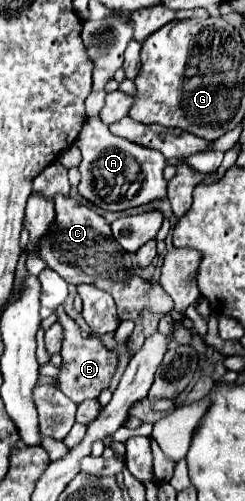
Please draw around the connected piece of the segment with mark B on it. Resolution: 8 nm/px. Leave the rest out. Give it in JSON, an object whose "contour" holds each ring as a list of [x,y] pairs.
{"contour":[[[59,307],[57,313],[59,313],[59,321],[61,321],[63,329],[65,329],[63,349],[61,349],[63,363],[59,367],[59,375],[55,377],[57,389],[61,393],[65,393],[75,403],[83,403],[85,399],[97,399],[99,393],[103,389],[107,389],[109,383],[111,383],[111,377],[113,377],[113,373],[117,369],[117,363],[119,363],[119,353],[107,349],[101,343],[99,337],[83,339],[81,333],[79,333],[79,325],[63,311],[63,307]]]}

